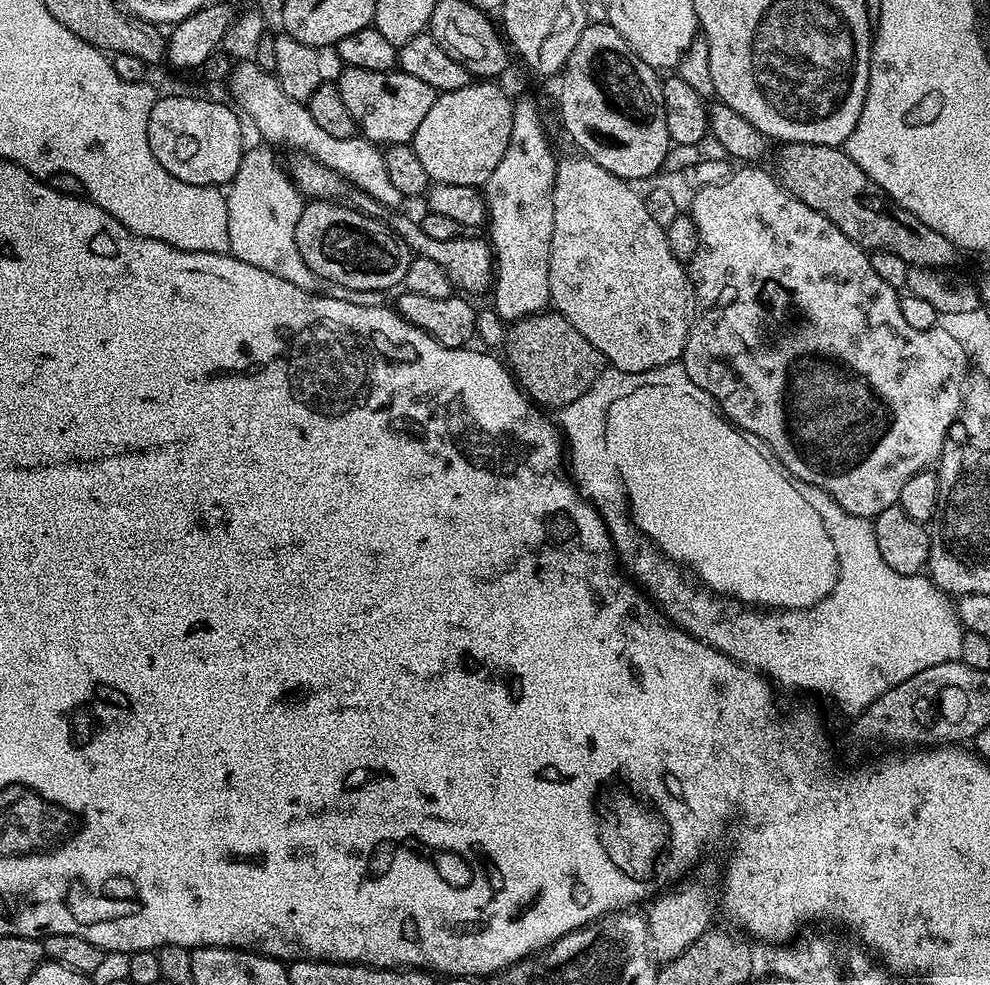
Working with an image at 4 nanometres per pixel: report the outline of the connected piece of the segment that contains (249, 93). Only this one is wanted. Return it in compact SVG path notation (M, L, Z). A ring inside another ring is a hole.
M240 62L232 69L230 85L236 94L235 103L242 109L243 115L256 123L256 128L273 145L290 144L290 148L307 152L315 156L326 166L333 168L335 172L343 174L344 179L354 185L359 191L379 201L380 204L391 206L401 203L400 191L390 180L390 174L386 172L384 153L377 145L367 138L334 138L327 130L322 130L318 122L310 114L307 103L290 98L280 89L280 83L276 81L271 71L262 69L255 62Z

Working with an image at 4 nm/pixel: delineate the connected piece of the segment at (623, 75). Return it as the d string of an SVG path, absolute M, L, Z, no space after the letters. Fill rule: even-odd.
M607 22L589 23L586 30L582 30L582 38L578 38L578 46L574 46L574 50L568 59L568 65L564 67L560 84L560 114L564 118L564 126L572 135L573 140L580 148L579 151L588 159L593 160L598 166L602 166L602 170L606 170L610 174L614 174L619 180L627 180L629 182L637 182L636 180L644 180L647 176L652 176L656 171L664 168L664 159L668 156L668 149L672 147L673 142L670 138L670 130L666 126L666 106L664 105L664 85L657 69L651 68L646 62L642 62L642 58L638 58L638 54L634 54L634 50L630 50L630 46L626 42L626 38L622 38L622 34L618 34L618 30L614 30L612 25Z

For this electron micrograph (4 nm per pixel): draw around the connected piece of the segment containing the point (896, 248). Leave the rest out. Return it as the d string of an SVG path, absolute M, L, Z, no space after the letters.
M784 144L781 149L776 164L780 167L778 176L783 188L794 198L806 202L806 206L810 206L821 212L826 218L830 218L830 222L834 222L840 227L842 232L849 236L854 243L859 244L861 248L872 252L878 250L893 252L898 254L898 258L902 258L914 268L943 268L948 270L955 265L952 263L955 262L956 255L958 255L956 244L950 242L950 238L938 234L938 230L926 226L926 222L922 222L922 218L910 214L901 204L893 202L864 173L862 166L858 166L858 162L854 162L848 157L848 153L843 147L822 146L821 144Z

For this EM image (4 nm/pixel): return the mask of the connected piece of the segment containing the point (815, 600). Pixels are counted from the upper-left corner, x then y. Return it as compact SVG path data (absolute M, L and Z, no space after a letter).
M679 363L645 372L605 370L594 386L582 394L582 398L559 409L558 416L558 427L566 441L566 460L570 465L571 479L600 512L623 567L629 573L633 572L631 575L639 581L643 591L676 627L711 644L719 652L725 652L731 660L739 660L745 668L759 672L780 688L790 688L796 684L797 687L820 688L820 691L831 692L832 696L839 697L840 704L849 710L852 718L859 716L879 696L886 694L886 690L906 682L906 678L914 678L914 674L922 674L922 670L930 666L960 659L966 629L960 623L959 611L954 607L949 593L942 591L927 575L907 576L886 566L878 550L876 530L871 519L850 514L821 488L789 474L779 459L766 451L761 441L737 428L721 413L718 401L702 390L702 386L695 384Z

